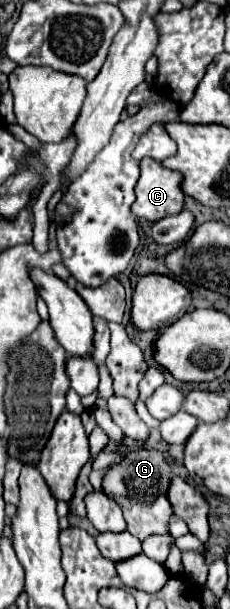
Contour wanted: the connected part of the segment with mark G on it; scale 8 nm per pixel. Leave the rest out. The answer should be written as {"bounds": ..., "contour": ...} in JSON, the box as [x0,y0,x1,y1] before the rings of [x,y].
{"bounds":[103,447,173,541],"contour":[[[141,447],[121,449],[123,461],[111,463],[103,475],[103,493],[113,497],[113,501],[123,509],[127,531],[141,541],[149,535],[169,531],[169,521],[173,517],[173,507],[167,499],[167,489],[171,483],[171,463],[163,451]]]}

